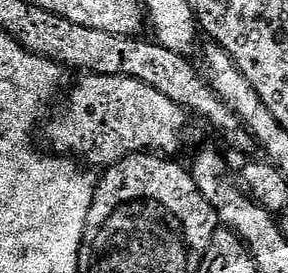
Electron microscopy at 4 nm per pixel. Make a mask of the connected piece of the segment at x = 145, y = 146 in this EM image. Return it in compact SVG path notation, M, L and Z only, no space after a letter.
M94 75L79 78L67 97L63 114L42 126L52 154L84 157L91 165L106 167L134 153L175 155L182 147L189 115L173 99L165 99L165 95L135 78Z

